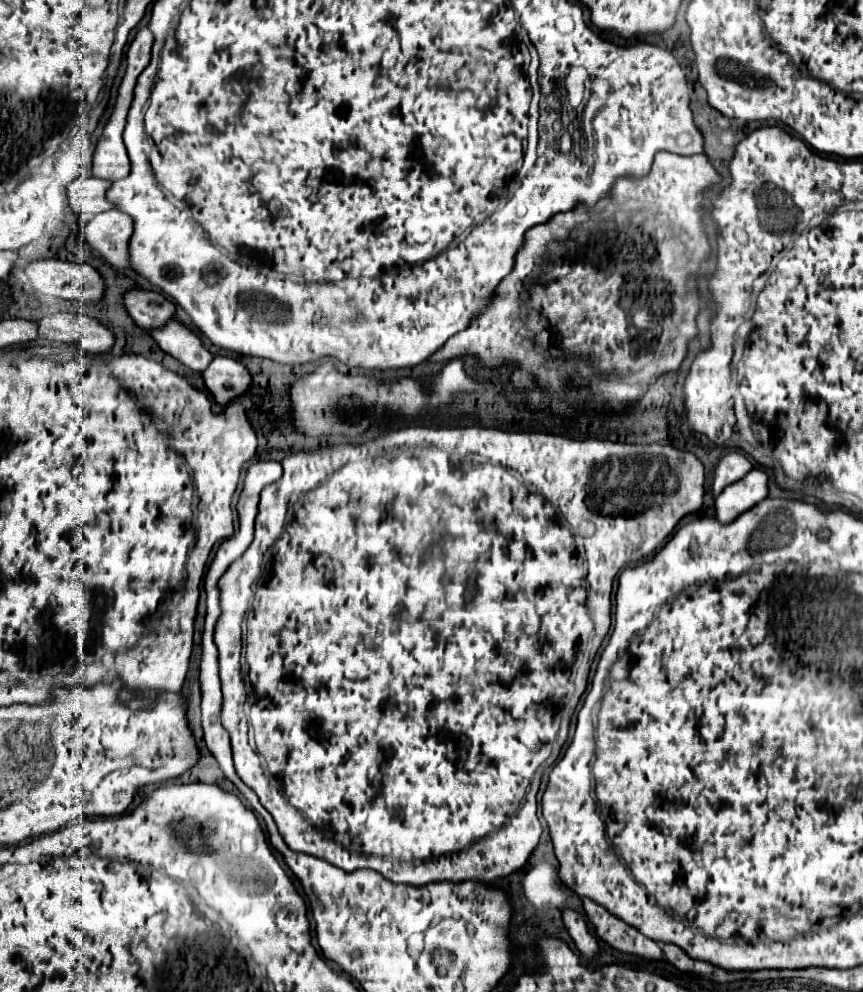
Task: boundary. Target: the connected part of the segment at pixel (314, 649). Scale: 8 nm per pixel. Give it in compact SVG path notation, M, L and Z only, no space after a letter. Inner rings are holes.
M409 426L409 428L397 428L387 432L387 436L377 438L377 442L365 442L365 444L335 444L335 446L325 446L313 452L297 452L291 454L283 460L283 476L281 480L269 484L261 492L261 502L259 502L259 514L257 514L257 524L255 524L255 540L251 542L249 550L235 560L229 570L223 574L219 580L219 600L221 600L221 616L215 626L215 644L219 648L219 666L221 666L221 684L223 684L223 728L231 736L231 750L233 750L233 760L235 760L235 770L239 778L259 796L259 802L263 808L269 810L273 816L279 834L287 842L287 846L293 852L303 852L309 856L317 856L321 860L327 860L329 864L353 872L359 868L369 868L379 872L383 878L391 880L393 884L411 884L411 886L425 886L431 882L441 882L441 880L485 880L493 882L495 878L507 876L511 872L517 872L525 866L529 854L539 842L541 836L541 824L537 816L538 803L535 796L539 791L542 773L557 761L562 747L568 739L569 725L575 706L587 688L587 678L589 678L589 668L593 662L593 656L597 654L603 638L607 636L609 624L611 624L611 584L615 574L625 566L625 564L635 564L643 560L645 556L653 554L657 546L665 542L665 538L673 532L677 522L691 514L697 512L703 506L703 496L705 496L705 468L699 462L699 458L691 452L681 452L673 446L657 446L657 444L647 444L647 446L631 446L631 444L617 444L617 442L607 442L607 440L571 440L555 434L543 434L543 432L503 432L497 428L481 428L481 426L471 426L471 428L431 428L425 426ZM511 506L519 510L519 516L509 514L513 512ZM565 514L569 516L585 516L585 522L593 526L593 532L589 532L585 538L565 522ZM453 524L461 524L461 538L453 534ZM243 640L245 640L245 668L241 664L241 654L243 654Z

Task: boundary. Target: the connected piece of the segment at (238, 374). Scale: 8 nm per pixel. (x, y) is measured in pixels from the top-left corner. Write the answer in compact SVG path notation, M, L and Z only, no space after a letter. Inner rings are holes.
M215 356L215 360L203 372L203 380L221 408L251 390L251 374L247 368L241 362L225 356Z

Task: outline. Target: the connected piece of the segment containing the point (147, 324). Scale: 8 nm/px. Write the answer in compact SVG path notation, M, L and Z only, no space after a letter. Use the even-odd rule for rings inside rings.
M151 290L125 292L125 308L143 330L155 330L175 320L175 304Z

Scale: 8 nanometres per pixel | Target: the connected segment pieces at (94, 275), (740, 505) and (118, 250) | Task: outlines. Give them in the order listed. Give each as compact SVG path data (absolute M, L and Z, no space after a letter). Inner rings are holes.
M37 260L27 264L25 274L33 282L33 288L41 294L79 302L95 302L105 294L103 276L89 264Z
M753 468L745 478L727 486L715 500L715 516L721 524L735 520L763 498L769 496L769 476L761 468Z
M107 210L89 220L85 226L87 242L115 268L129 268L129 238L133 218L121 210Z

